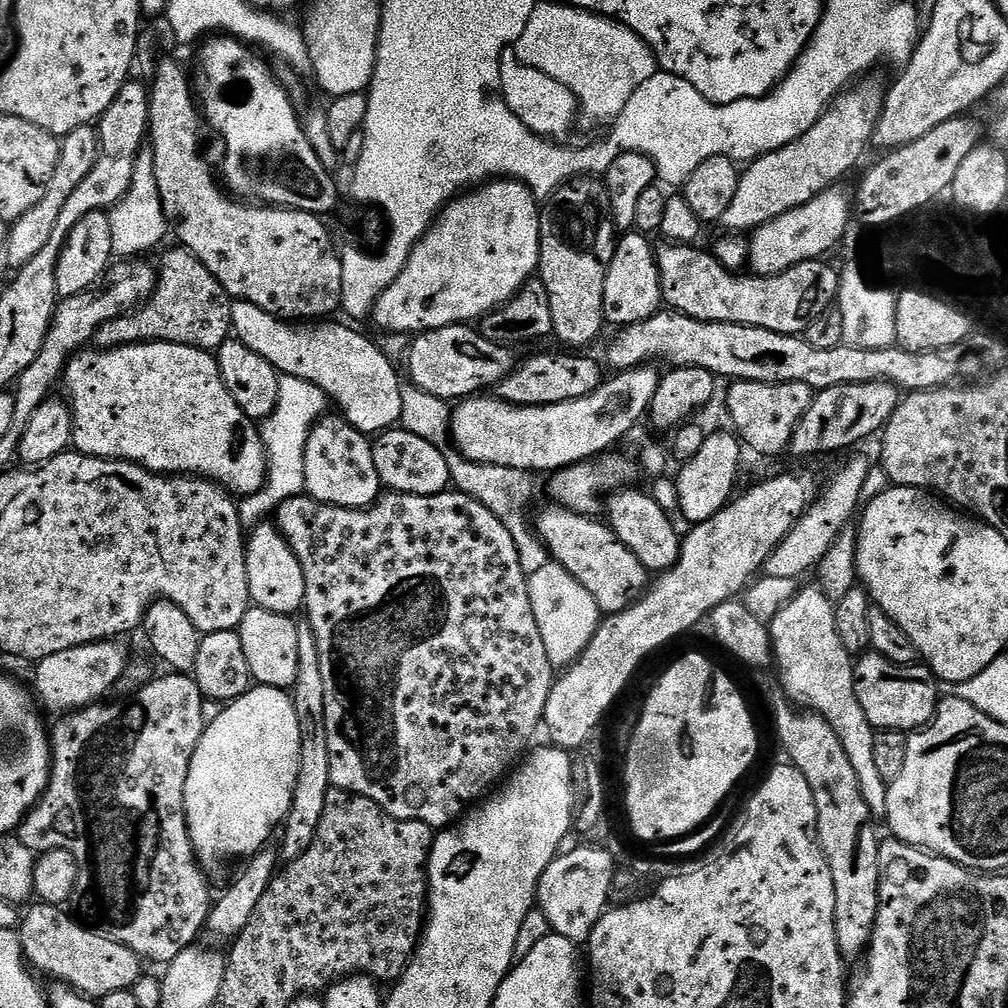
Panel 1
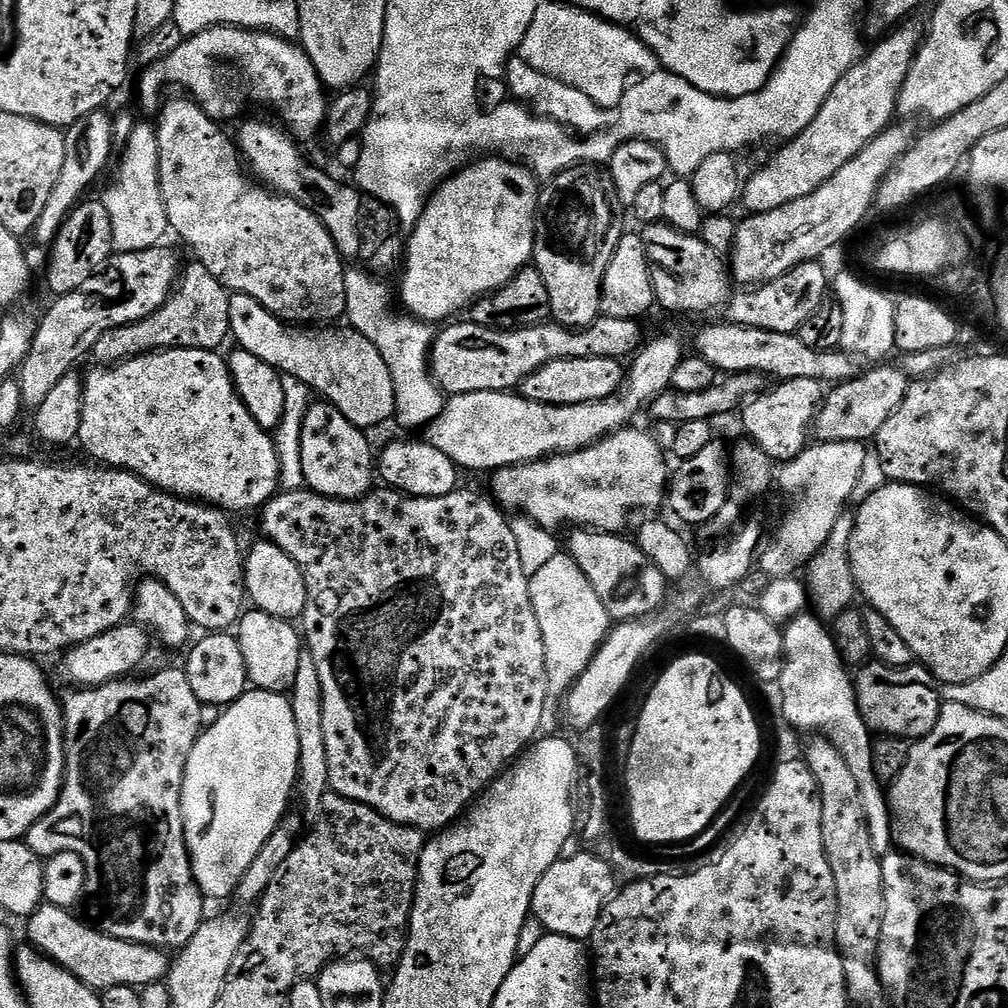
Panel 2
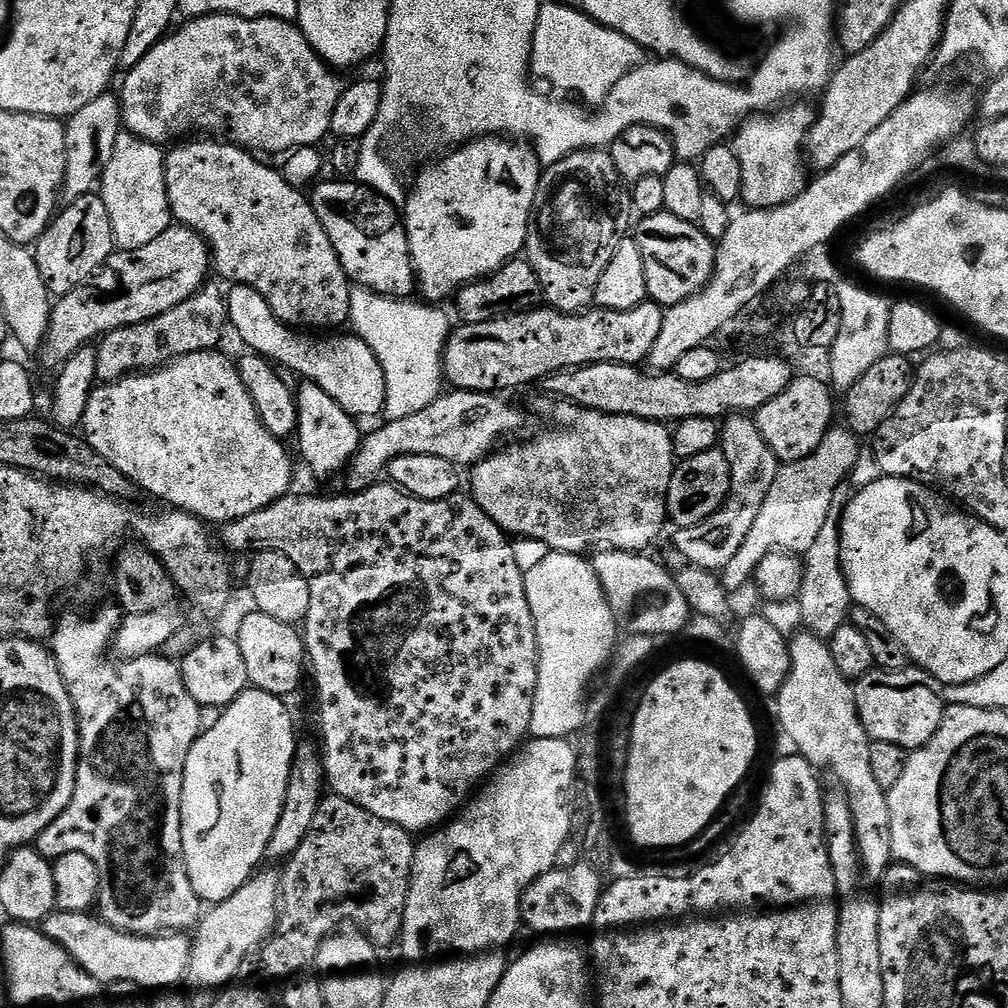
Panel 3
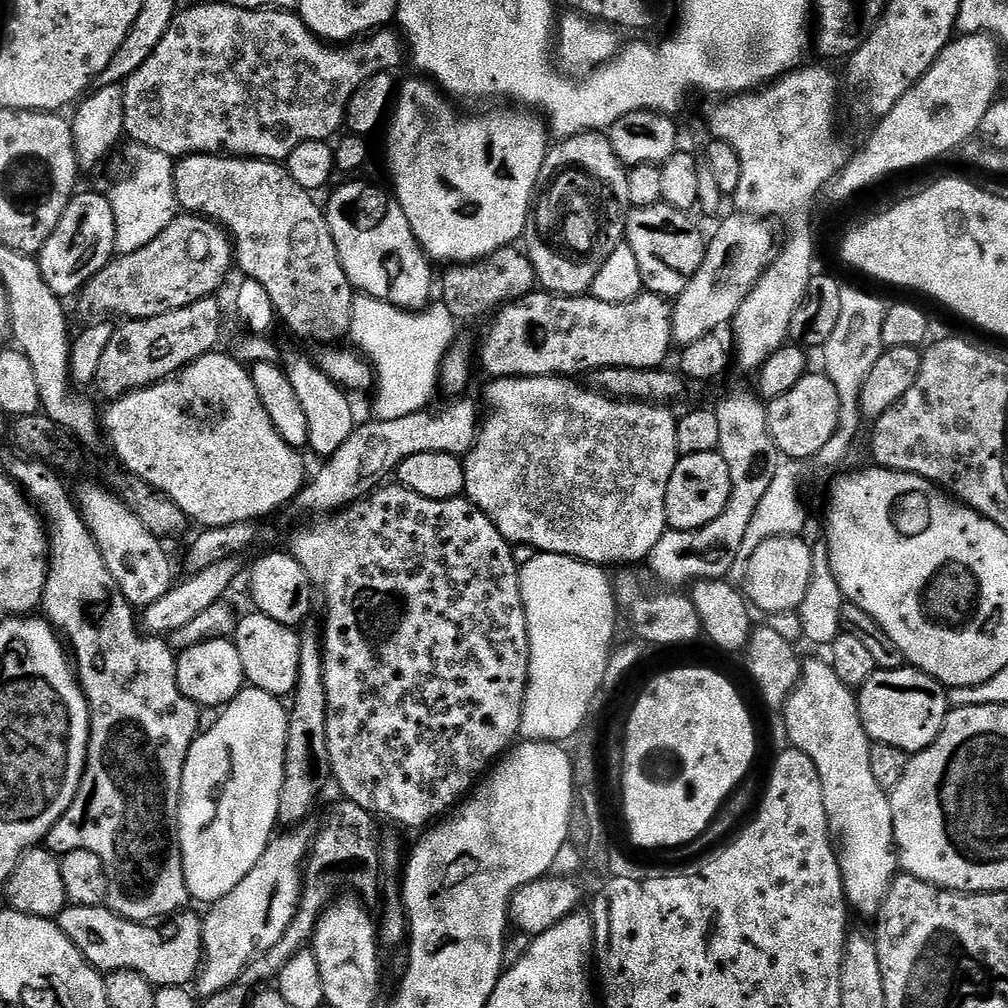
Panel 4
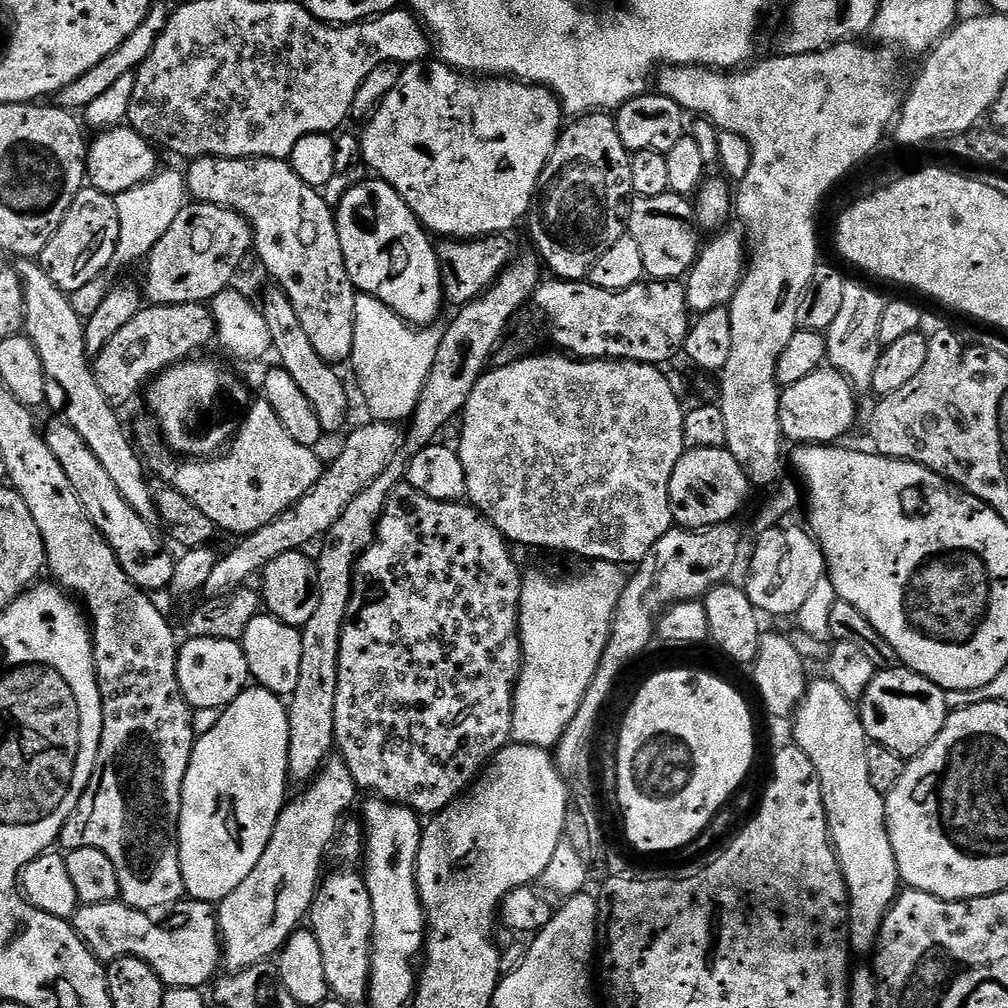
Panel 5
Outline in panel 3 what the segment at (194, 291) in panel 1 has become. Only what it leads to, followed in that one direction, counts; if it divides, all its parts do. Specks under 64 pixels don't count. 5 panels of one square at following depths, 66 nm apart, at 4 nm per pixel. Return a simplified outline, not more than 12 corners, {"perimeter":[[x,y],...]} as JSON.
{"perimeter":[[204,286],[96,348],[97,381],[219,349],[225,293]]}

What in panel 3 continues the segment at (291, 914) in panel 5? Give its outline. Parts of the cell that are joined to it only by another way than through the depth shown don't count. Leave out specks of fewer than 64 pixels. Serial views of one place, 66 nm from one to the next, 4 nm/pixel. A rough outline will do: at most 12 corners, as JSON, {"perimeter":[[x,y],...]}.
{"perimeter":[[257,871],[201,915],[186,984],[211,993],[272,935],[280,877]]}

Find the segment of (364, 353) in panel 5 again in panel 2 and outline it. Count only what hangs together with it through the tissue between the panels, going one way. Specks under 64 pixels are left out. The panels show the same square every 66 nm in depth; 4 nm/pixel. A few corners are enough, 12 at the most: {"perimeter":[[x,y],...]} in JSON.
{"perimeter":[[344,274],[347,323],[389,367],[395,423],[427,429],[446,399],[427,343],[396,344],[409,321],[383,279]]}

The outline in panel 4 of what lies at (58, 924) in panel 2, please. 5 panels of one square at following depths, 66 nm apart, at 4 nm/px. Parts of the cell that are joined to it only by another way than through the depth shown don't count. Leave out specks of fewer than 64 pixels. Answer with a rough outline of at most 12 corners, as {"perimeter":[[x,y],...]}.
{"perimeter":[[74,904],[58,923],[101,974],[188,986],[204,962],[192,910],[153,926]]}

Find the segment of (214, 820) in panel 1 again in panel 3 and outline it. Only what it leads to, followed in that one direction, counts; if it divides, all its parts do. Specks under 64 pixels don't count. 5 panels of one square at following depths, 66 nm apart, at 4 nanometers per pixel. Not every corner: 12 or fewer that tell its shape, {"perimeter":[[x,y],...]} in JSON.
{"perimeter":[[249,687],[186,758],[190,886],[221,904],[278,826],[298,747]]}

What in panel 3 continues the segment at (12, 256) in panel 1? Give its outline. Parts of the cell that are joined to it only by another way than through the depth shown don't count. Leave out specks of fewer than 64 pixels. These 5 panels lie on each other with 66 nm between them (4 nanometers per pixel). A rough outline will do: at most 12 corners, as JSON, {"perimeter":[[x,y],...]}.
{"perimeter":[[120,101],[64,124],[65,201],[93,195],[121,131]]}

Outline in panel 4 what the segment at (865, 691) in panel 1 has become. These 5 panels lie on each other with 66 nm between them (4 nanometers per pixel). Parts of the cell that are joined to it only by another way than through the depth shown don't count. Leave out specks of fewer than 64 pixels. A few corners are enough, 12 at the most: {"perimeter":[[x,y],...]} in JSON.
{"perimeter":[[914,667],[858,690],[868,739],[915,754],[938,738],[948,693]]}

